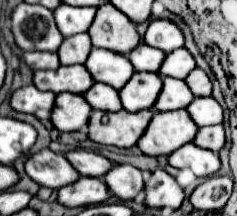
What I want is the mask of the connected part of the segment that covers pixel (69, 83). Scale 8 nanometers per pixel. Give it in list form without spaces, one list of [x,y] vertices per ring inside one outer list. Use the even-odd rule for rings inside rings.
[[[69,65],[59,67],[55,71],[35,71],[33,73],[33,85],[41,91],[53,91],[53,93],[87,93],[87,89],[95,81],[91,79],[91,73],[85,65]]]

